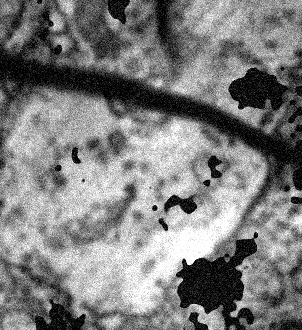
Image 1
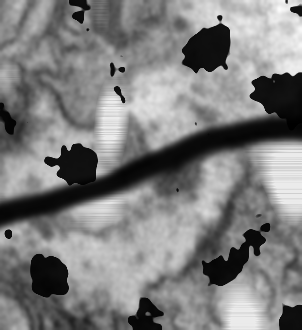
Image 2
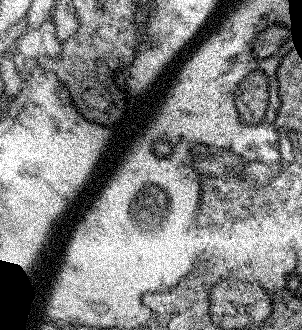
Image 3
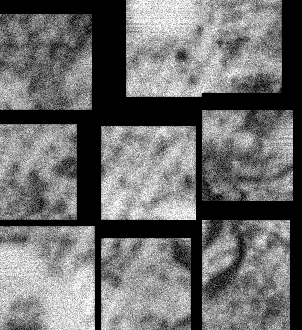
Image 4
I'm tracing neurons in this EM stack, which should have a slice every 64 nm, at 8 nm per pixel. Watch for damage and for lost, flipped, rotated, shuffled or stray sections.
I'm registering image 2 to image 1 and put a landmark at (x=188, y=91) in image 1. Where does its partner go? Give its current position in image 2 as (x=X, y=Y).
(x=203, y=84)

